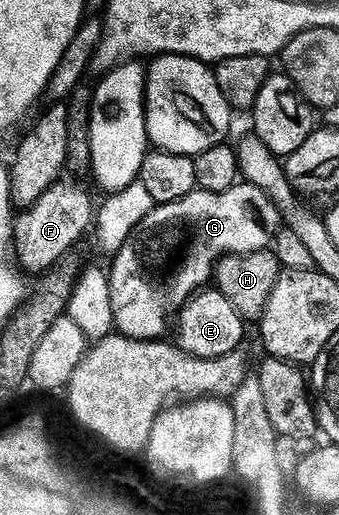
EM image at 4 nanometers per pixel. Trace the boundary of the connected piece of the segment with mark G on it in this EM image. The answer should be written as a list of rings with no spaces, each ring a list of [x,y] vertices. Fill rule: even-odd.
[[[240,182],[232,190],[224,190],[224,194],[195,190],[188,198],[155,206],[138,225],[137,238],[127,240],[113,257],[114,269],[108,272],[115,329],[131,340],[157,341],[166,326],[166,314],[174,300],[181,301],[189,297],[202,286],[200,284],[204,280],[211,279],[216,263],[214,252],[261,252],[271,247],[272,238],[277,237],[282,227],[283,220],[270,201],[270,196],[256,185],[245,182]],[[160,226],[185,228],[183,253],[178,255],[174,248],[165,249],[164,255],[170,259],[170,273],[166,277],[154,276],[149,280],[144,270],[146,256],[142,253],[142,244],[138,239],[148,239],[150,232],[157,233]]]

